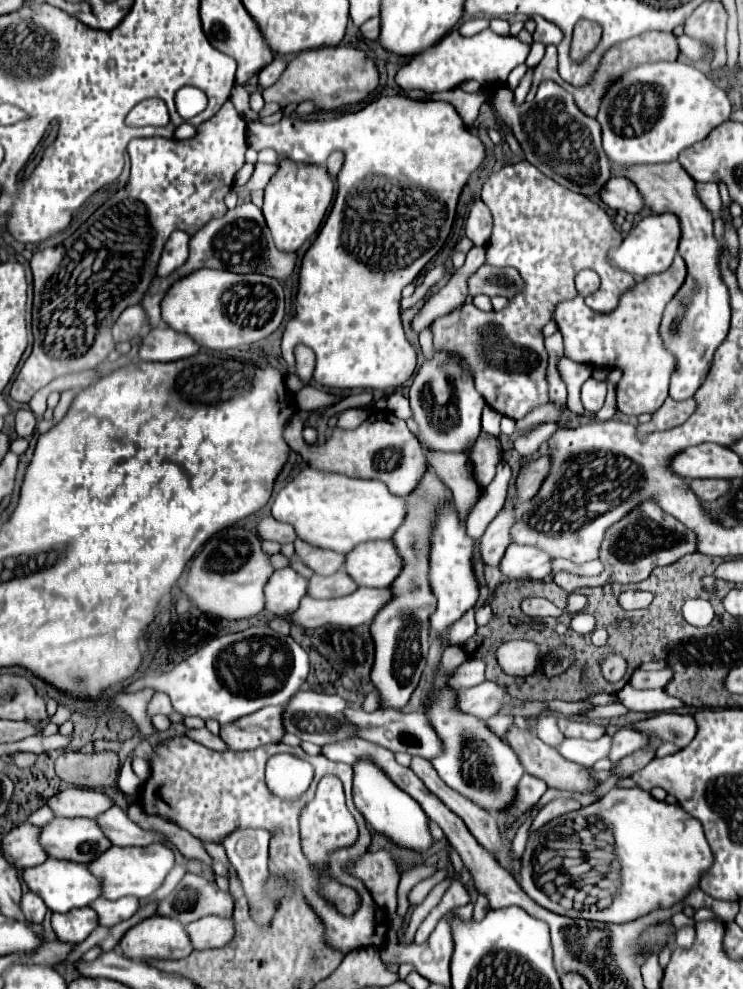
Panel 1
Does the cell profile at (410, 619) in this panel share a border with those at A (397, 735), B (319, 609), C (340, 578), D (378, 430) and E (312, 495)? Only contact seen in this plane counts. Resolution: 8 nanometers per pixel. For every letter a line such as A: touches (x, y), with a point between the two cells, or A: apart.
A: touches (389, 708)
B: touches (383, 606)
C: apart
D: touches (419, 480)
E: touches (403, 520)

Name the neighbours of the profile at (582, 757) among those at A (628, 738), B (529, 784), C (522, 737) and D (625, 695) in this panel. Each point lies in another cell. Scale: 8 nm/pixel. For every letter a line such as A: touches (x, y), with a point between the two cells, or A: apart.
A: touches (610, 745)
B: apart
C: touches (570, 760)
D: apart

